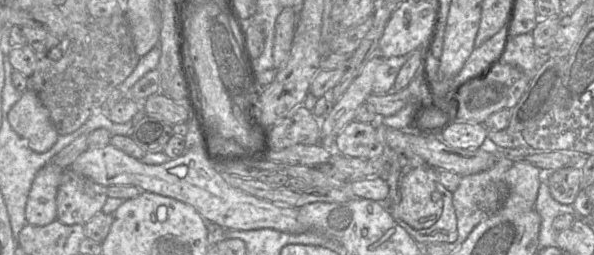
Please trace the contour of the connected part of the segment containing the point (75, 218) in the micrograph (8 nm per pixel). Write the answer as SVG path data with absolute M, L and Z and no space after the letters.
M64 169L56 194L57 220L66 225L84 225L102 211L107 187L73 171Z

